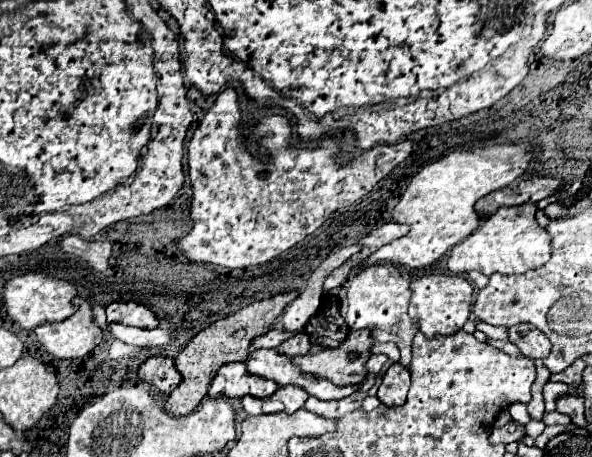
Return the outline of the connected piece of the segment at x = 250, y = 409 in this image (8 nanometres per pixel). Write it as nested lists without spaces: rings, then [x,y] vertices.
[[[245,395],[241,401],[243,401],[243,407],[245,407],[245,411],[247,411],[249,415],[259,415],[259,413],[261,413],[261,407],[263,407],[263,403],[265,403],[265,399],[255,399],[255,397],[251,397],[251,395]]]

